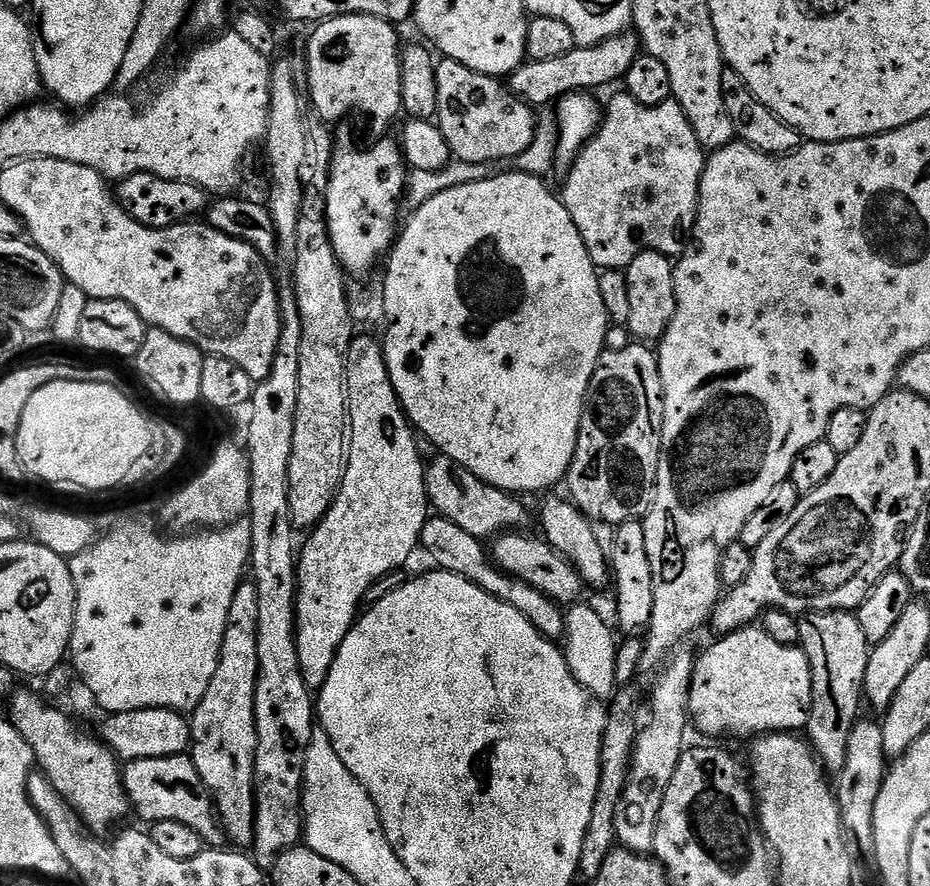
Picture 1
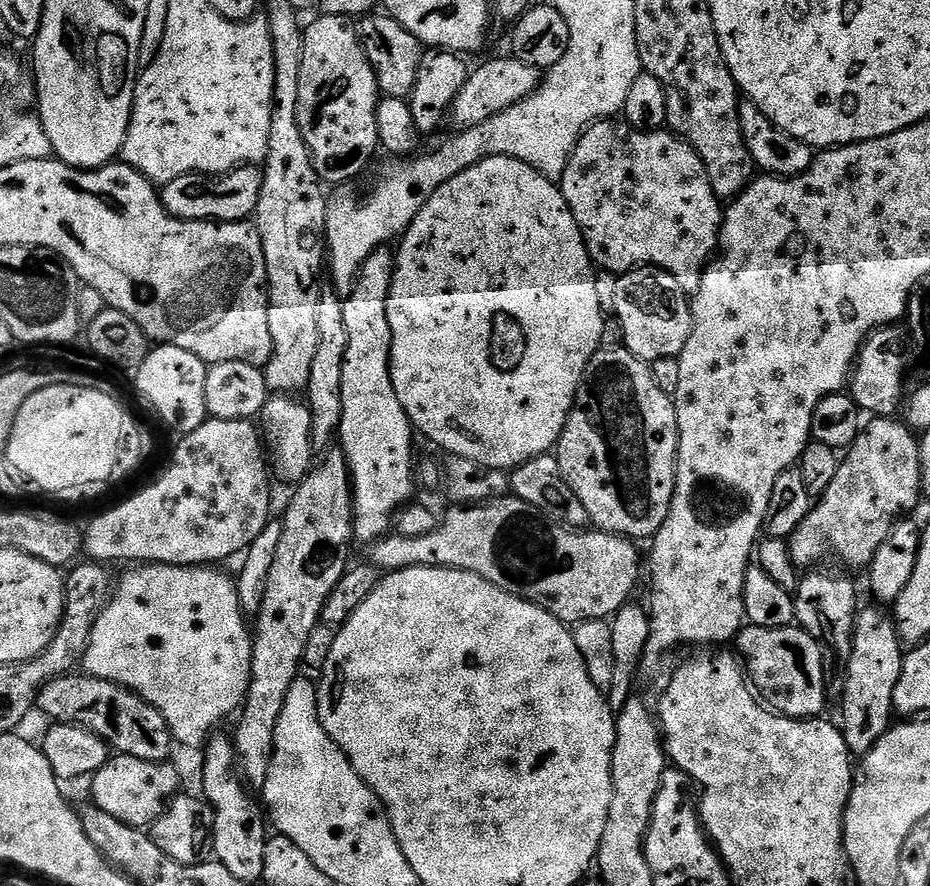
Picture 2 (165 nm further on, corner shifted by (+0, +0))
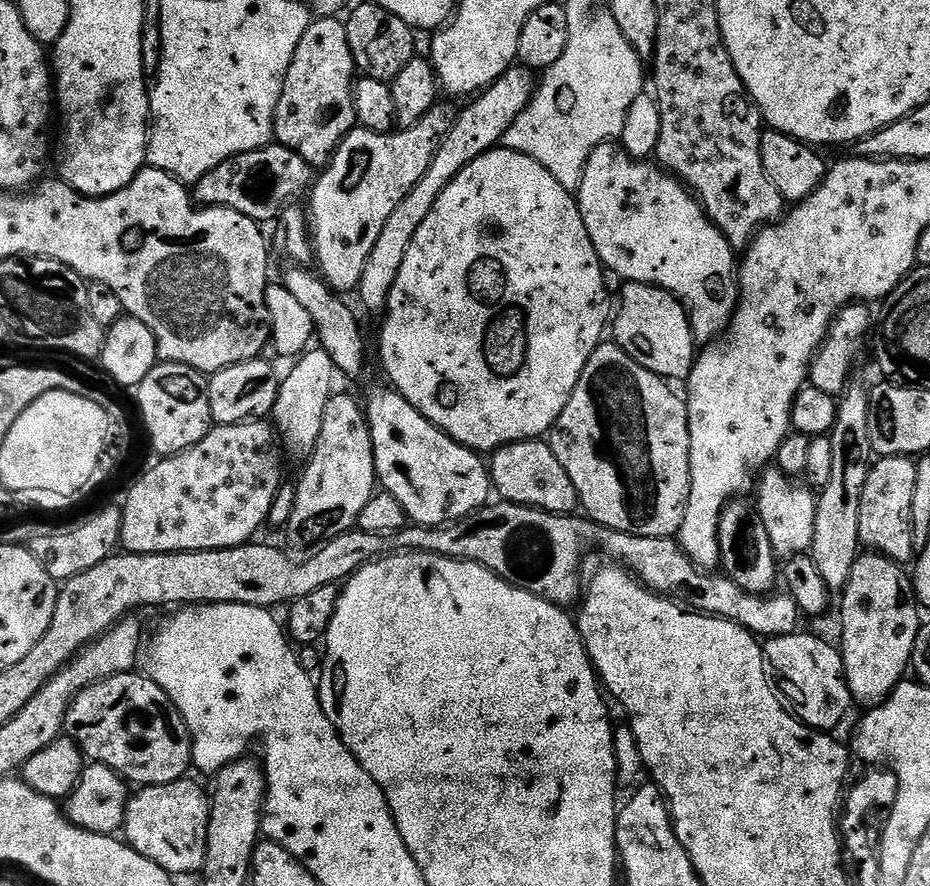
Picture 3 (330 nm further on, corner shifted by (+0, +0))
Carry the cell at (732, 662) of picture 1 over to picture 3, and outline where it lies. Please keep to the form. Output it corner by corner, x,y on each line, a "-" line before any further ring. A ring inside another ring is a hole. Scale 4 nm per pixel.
797,630
786,634
785,636
771,637
763,645
764,658
768,662
768,667
780,680
778,684
779,691
782,693
785,701
794,703
800,707
798,711
799,719
803,720
810,728
817,729
822,732
831,733
832,728
836,728
848,716
848,711
854,708
852,699
852,691
848,685
848,679
844,677
844,657
839,647
827,644
824,640
819,640
816,636
811,636
805,630

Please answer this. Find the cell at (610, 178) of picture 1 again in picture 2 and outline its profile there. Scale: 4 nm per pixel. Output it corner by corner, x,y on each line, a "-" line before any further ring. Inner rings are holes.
611,119
601,120
595,124
591,124
580,135
580,140
570,154
570,162
566,166
562,178
558,181
559,190
566,198
570,210
582,230
592,263
597,269
605,268
608,272
616,272
615,274
631,272
634,268
645,266
661,268
663,272
668,272
672,275
674,282
678,282
678,286
682,286
684,292
695,294
704,277
704,270
713,259
720,242
722,201
719,196
714,194
714,186
710,182
710,174
706,174
706,166
702,162
702,158
698,158
698,154
690,147
688,141
684,137
676,135
675,132
671,130
643,132
623,122
612,123
616,122
613,122

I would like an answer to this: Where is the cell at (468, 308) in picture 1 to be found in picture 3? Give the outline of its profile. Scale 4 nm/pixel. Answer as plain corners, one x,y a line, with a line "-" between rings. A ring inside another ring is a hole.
497,146
492,151
479,156
474,162
470,162
470,166
466,166
466,170
462,170
462,174
458,174
458,178
454,178
454,182
450,182
450,186
446,186
446,190
442,190
438,202
434,202
434,210
430,210
426,222
422,222
422,226
418,226
418,234
414,234
414,242
410,242
410,250
406,250
402,270
398,270
398,278
388,295
388,306
382,316
384,325
380,328
380,360
384,363
385,374
388,375
387,383
400,392
402,398
406,398
406,402
410,402
410,406
414,406
414,410
418,410
418,414
422,414
427,420
434,422
434,426
438,426
447,436
454,438
454,442
471,448
477,454
491,454
497,448
504,448
507,444
517,444
519,440
539,440
547,437
558,422
562,410
566,410
566,402
570,402
570,394
574,394
574,386
578,386
578,378
582,378
582,370
586,366
586,362
590,362
590,354
594,354
596,347
605,339
604,327
607,324
609,327
610,324
610,308
608,312
608,288
604,285
604,276
606,277
606,269
600,263
598,254
594,250
594,242
590,242
590,234
586,234
586,222
582,222
577,197
565,190
562,182
558,182
558,178
554,178
554,174
550,174
550,170
546,170
546,166
534,162
534,158
526,158
526,154
518,154
509,148

